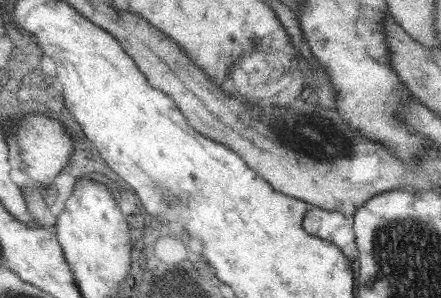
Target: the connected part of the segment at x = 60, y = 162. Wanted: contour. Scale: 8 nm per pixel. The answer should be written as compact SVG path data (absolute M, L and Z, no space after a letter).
M31 115L31 117L21 119L17 123L17 128L23 159L21 169L33 179L33 185L39 187L53 185L55 179L61 175L61 171L67 169L73 153L76 152L76 140L75 137L72 137L72 133L69 133L69 127L56 117Z

